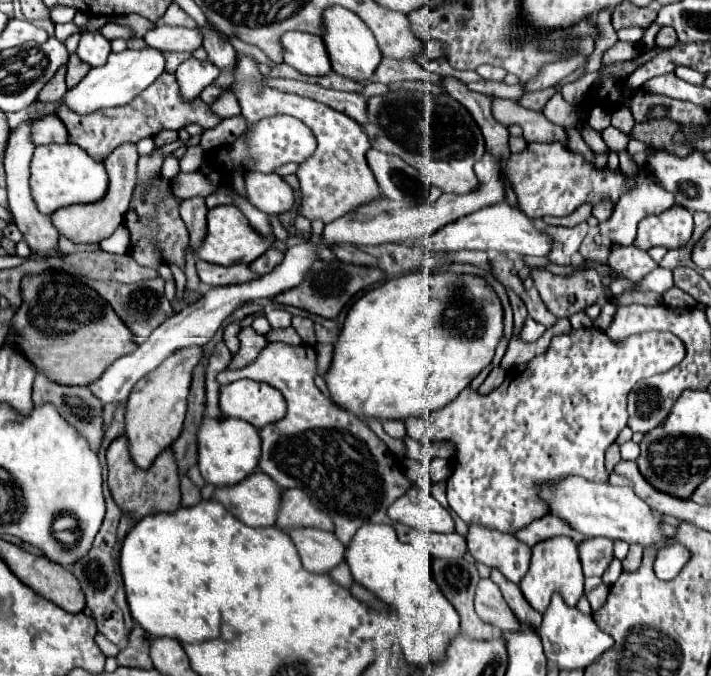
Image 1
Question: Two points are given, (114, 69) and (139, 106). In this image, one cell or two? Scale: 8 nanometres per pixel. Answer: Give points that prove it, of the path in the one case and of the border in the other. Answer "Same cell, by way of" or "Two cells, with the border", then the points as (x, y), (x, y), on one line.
Two cells, with the border (79, 115), (87, 115), (88, 113), (95, 113), (100, 109), (127, 105), (134, 97), (143, 93), (144, 89), (147, 89), (165, 70)

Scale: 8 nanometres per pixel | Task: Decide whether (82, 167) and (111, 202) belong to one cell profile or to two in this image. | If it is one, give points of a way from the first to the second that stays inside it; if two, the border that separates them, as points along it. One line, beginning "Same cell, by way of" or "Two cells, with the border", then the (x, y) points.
Two cells, with the border (51, 216), (58, 209), (75, 204), (93, 203), (104, 197), (109, 179), (103, 162)

